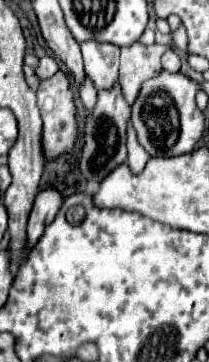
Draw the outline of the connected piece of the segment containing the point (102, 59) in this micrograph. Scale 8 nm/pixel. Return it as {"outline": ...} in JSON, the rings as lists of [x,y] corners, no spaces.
{"outline":[[[86,41],[80,45],[84,57],[84,69],[96,91],[112,89],[118,83],[118,55],[120,49],[108,43]]]}

